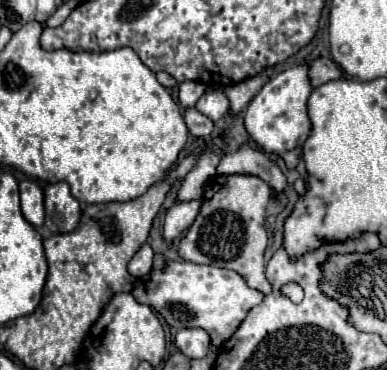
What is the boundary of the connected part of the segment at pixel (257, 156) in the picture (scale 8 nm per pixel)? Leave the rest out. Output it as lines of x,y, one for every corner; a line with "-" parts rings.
241,146
237,152
225,154
221,164
217,166
219,174
255,174
261,180
265,180
271,190
285,192
287,190
287,178
279,170
275,162
271,162
261,150
253,150
249,146

